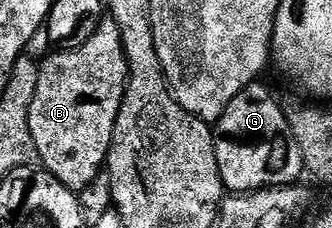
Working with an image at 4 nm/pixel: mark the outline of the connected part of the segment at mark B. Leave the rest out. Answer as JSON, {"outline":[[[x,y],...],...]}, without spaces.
{"outline":[[[111,20],[101,22],[98,32],[82,44],[82,48],[56,52],[43,59],[38,76],[38,92],[30,104],[30,136],[34,136],[36,151],[43,169],[56,177],[63,186],[79,192],[105,169],[108,149],[114,136],[114,124],[120,115],[124,89],[128,87],[128,55],[124,53],[118,24]]]}

